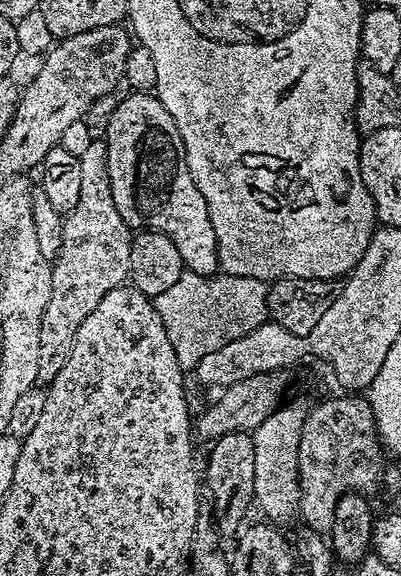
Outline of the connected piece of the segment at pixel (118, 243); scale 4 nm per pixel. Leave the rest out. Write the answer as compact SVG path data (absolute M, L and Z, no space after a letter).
M102 137L91 138L88 150L80 156L80 197L76 209L65 212L60 253L52 261L52 293L40 325L40 357L37 382L49 385L64 369L68 353L76 341L76 329L84 317L100 305L104 293L123 286L130 277L132 228L120 217L112 201L112 181L108 181L108 149Z

